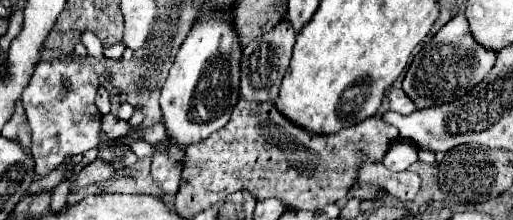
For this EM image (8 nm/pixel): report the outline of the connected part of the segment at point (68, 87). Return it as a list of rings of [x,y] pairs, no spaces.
[[[63,55],[37,63],[29,85],[23,91],[23,107],[33,131],[37,175],[55,171],[67,155],[83,155],[85,151],[99,147],[101,113],[95,105],[99,85],[99,75],[89,59]]]

